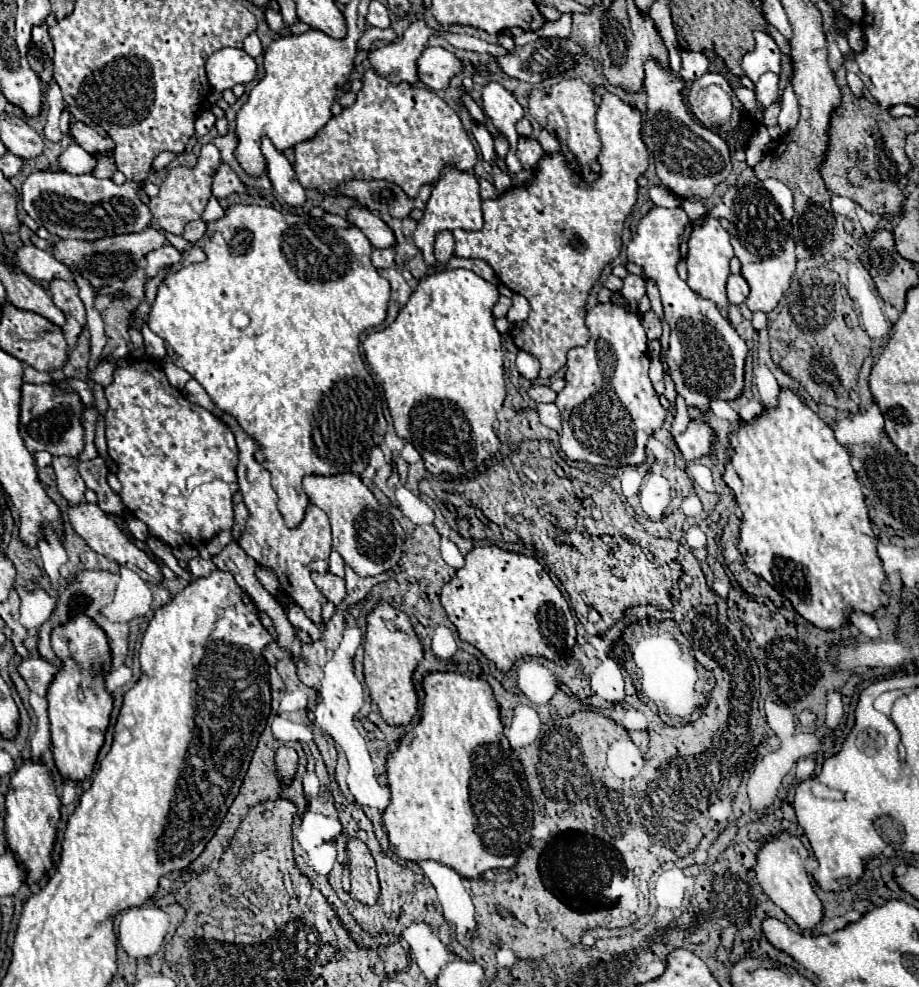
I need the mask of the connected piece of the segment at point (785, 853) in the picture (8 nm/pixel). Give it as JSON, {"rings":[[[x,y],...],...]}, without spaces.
{"rings":[[[780,834],[780,838],[770,840],[758,854],[756,876],[766,896],[780,906],[802,930],[812,930],[822,920],[822,902],[812,888],[812,880],[806,872],[806,860],[810,858],[808,850],[796,836]]]}

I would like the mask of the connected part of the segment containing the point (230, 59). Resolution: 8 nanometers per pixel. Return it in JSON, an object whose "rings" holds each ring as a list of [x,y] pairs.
{"rings":[[[224,48],[208,58],[206,74],[210,84],[224,92],[236,84],[248,84],[256,76],[256,62],[240,48]]]}

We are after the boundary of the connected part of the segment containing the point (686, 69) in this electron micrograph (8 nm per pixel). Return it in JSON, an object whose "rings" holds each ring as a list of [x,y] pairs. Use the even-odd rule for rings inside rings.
{"rings":[[[682,52],[682,70],[680,76],[686,82],[700,78],[708,70],[708,58],[700,52]]]}

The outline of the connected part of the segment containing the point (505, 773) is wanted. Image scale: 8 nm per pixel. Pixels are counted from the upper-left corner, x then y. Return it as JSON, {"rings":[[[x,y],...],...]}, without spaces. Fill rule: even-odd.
{"rings":[[[456,672],[428,674],[422,686],[426,692],[422,718],[416,728],[400,740],[398,750],[388,756],[390,806],[382,822],[390,848],[394,848],[394,854],[402,860],[434,860],[468,880],[480,878],[486,870],[514,870],[520,854],[530,844],[532,798],[522,764],[502,732],[504,726],[492,688],[484,678]]]}

